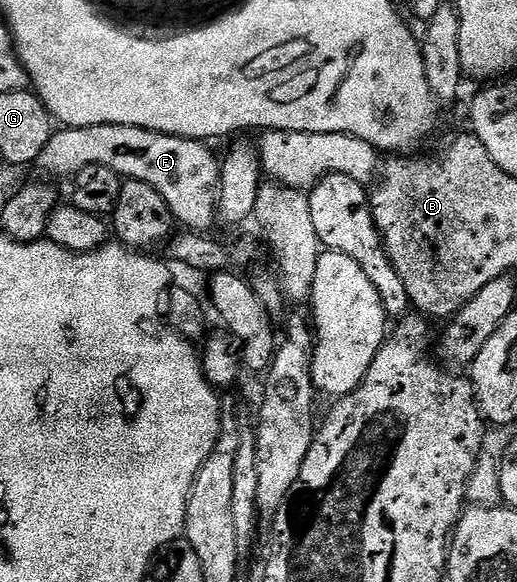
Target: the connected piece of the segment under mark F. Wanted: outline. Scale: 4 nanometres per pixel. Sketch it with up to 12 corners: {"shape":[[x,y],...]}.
{"shape":[[126,125],[61,127],[36,164],[142,181],[186,230],[217,221],[219,157]]}

